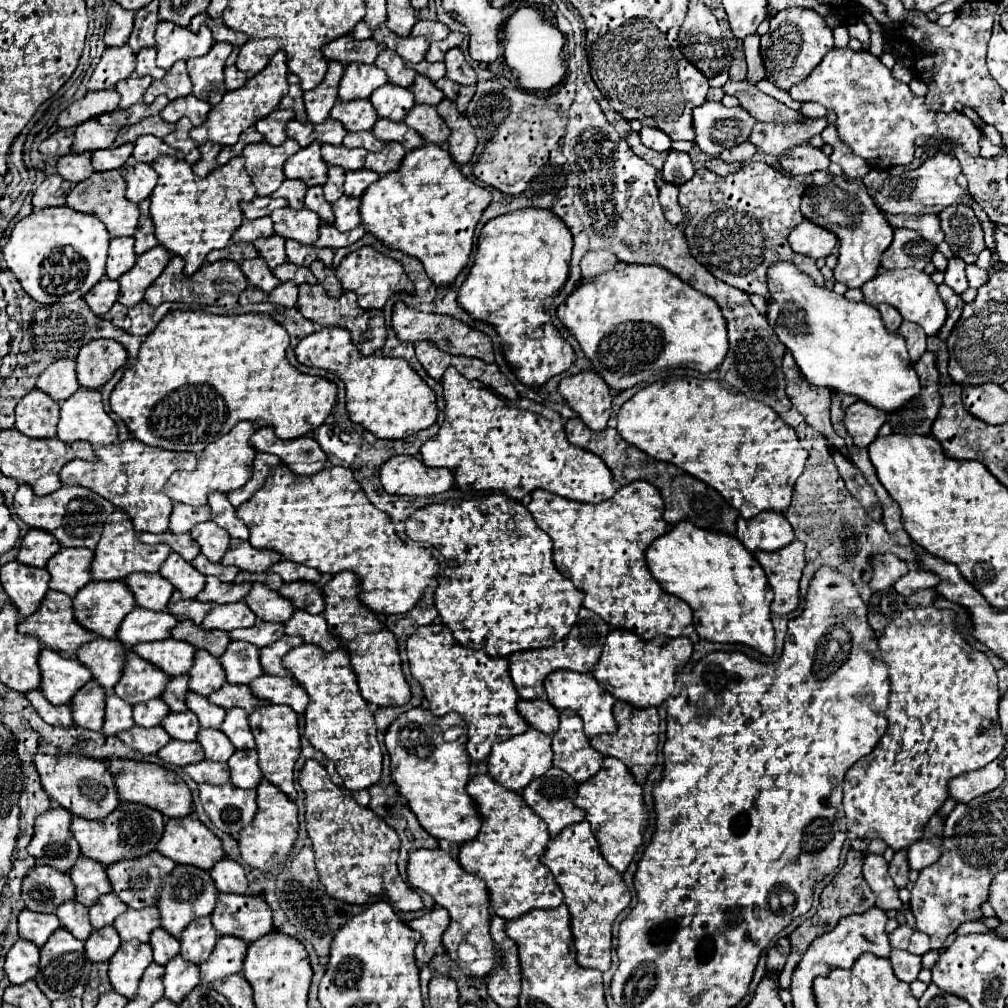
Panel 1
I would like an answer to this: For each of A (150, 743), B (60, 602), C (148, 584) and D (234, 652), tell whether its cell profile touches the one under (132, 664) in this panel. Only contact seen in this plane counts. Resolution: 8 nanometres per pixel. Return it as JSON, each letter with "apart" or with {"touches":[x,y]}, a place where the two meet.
{"A":"apart","B":"apart","C":"apart","D":"apart"}

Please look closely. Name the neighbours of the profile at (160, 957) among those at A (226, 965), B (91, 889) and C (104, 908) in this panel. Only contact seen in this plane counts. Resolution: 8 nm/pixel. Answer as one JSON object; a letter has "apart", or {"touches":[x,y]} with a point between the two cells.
{"A":"apart","B":"apart","C":"apart"}

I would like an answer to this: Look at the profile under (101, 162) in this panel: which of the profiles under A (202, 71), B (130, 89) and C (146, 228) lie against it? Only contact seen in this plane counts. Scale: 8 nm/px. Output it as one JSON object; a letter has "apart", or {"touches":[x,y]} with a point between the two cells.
{"A":"apart","B":"apart","C":"apart"}

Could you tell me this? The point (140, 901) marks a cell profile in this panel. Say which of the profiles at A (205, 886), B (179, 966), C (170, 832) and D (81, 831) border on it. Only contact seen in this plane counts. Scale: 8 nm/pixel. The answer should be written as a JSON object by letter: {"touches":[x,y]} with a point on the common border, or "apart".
{"A":{"touches":[162,883]},"B":"apart","C":{"touches":[165,856]},"D":{"touches":[129,859]}}

